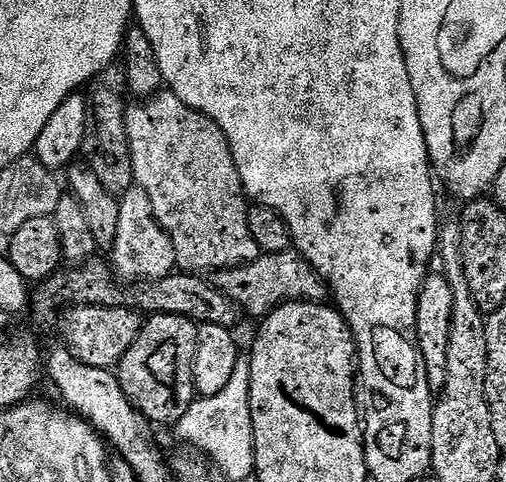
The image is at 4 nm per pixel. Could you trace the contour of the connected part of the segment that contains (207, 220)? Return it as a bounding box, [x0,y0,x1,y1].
[124,92,262,272]

